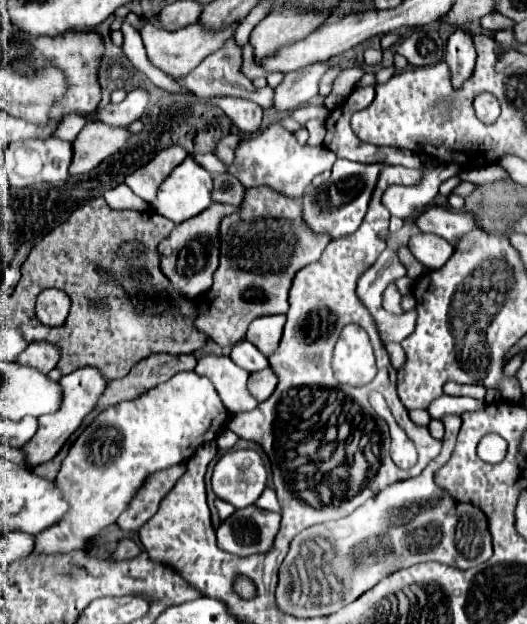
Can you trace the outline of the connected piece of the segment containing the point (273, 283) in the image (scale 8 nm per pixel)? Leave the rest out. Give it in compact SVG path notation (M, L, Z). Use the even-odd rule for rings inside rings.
M247 188L245 202L241 204L239 212L233 212L231 216L225 216L221 222L221 260L219 268L213 274L213 290L209 288L205 294L197 298L199 304L199 318L195 320L195 326L201 332L207 332L213 342L219 346L233 346L241 340L245 340L247 326L267 314L285 314L289 308L289 288L293 282L293 276L307 264L321 258L325 246L331 242L331 236L325 232L313 232L303 216L301 216L301 198L293 196L281 196L273 188Z

